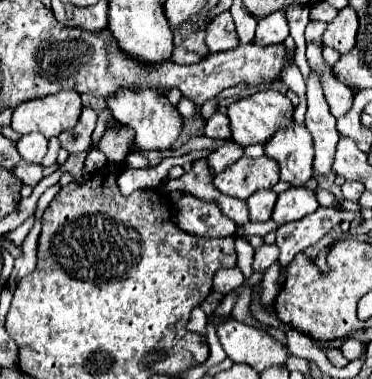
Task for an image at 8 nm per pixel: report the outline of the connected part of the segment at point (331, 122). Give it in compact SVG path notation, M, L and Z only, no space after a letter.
M317 71L309 73L306 81L307 131L313 137L315 145L315 163L313 169L319 177L327 177L333 165L333 153L339 143L337 119L331 115L329 105L323 95L321 75Z

